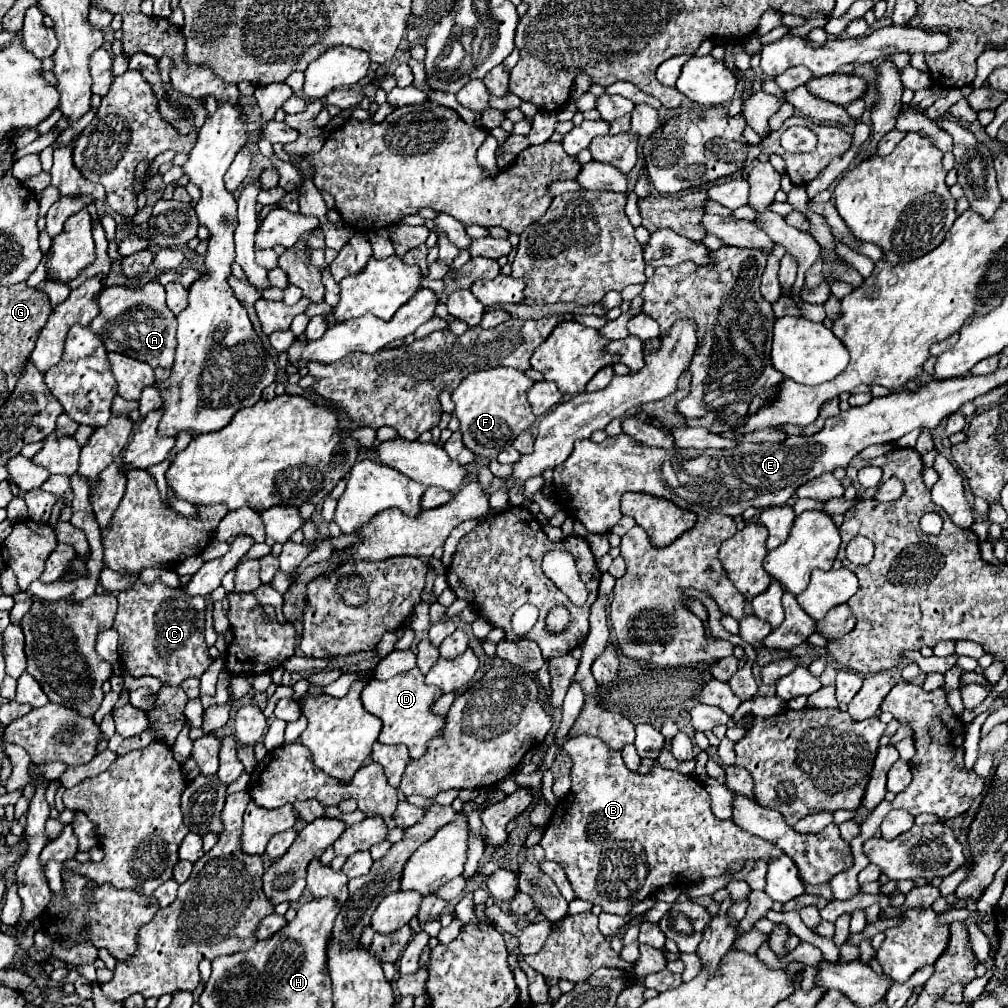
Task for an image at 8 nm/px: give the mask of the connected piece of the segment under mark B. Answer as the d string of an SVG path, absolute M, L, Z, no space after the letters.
M572 737L564 743L564 751L574 761L570 769L572 789L554 809L554 817L546 825L540 843L546 859L562 865L576 897L600 905L606 913L628 915L638 901L656 889L682 883L684 879L696 883L706 877L724 875L734 861L772 861L784 855L782 849L740 829L734 821L720 821L710 809L710 795L704 785L692 775L682 775L660 765L654 765L646 775L638 775L624 765L620 751L608 749L596 737Z

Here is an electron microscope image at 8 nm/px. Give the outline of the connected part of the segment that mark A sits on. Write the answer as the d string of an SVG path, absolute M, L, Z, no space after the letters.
M156 281L144 283L142 287L126 287L126 285L112 285L104 287L96 303L100 313L90 323L90 329L102 339L108 351L124 353L132 359L146 361L148 365L168 365L174 363L176 353L176 329L178 321L176 315L168 309L164 301L164 287Z

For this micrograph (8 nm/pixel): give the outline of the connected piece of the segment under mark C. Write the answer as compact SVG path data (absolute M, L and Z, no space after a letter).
M162 583L132 585L134 589L118 593L118 613L112 629L120 635L118 655L132 677L150 675L164 685L180 685L184 679L202 677L212 665L208 645L204 641L204 609L202 597L190 597L180 589L170 589Z

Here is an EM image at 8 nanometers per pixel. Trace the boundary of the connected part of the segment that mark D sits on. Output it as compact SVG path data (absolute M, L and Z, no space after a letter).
M414 667L406 673L398 673L388 681L372 679L362 691L362 703L368 713L376 715L382 721L378 741L384 745L404 743L410 749L410 757L418 759L426 753L426 743L436 737L436 733L440 733L440 729L444 727L444 719L432 713L432 705L440 695L440 689L426 685L424 675L418 667Z

